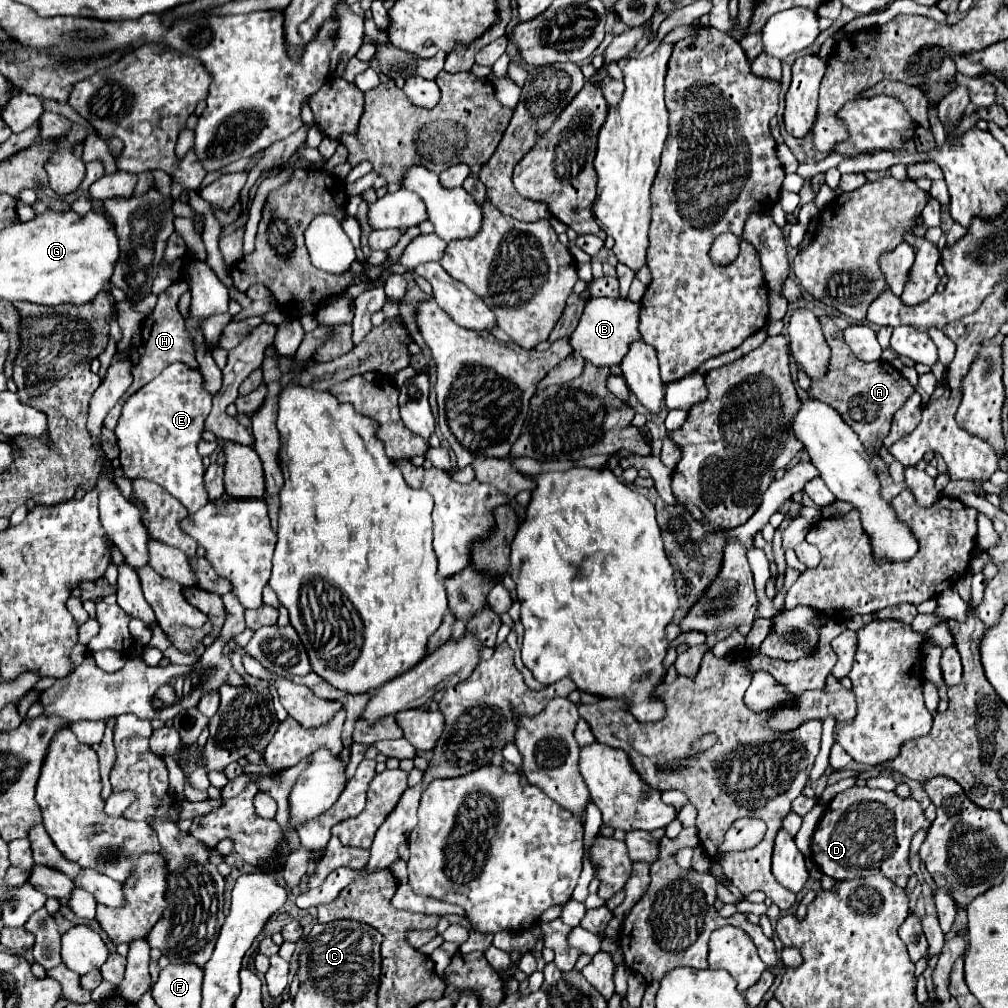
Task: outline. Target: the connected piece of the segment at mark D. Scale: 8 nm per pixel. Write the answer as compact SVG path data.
M855 785L829 801L811 837L811 857L825 875L839 881L881 873L899 887L905 887L913 873L909 867L909 843L919 829L929 827L931 821L925 819L917 799L903 799L895 791L887 793Z

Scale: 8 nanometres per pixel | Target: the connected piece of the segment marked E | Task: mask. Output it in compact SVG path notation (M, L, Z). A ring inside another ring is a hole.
M171 363L169 367L165 367L159 377L155 377L151 383L147 383L137 393L133 393L123 405L123 413L115 427L115 435L117 435L117 445L121 449L119 461L125 471L125 477L129 479L143 477L159 483L173 497L177 497L189 513L195 513L199 507L209 503L211 499L203 489L205 469L197 453L197 443L201 441L201 433L203 433L203 421L209 411L211 411L211 393L205 389L203 373L199 369L191 369L181 363Z

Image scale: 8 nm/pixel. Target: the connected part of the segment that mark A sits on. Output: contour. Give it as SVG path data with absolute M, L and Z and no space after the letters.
M821 317L823 323L823 335L827 339L827 345L831 347L831 361L821 379L813 379L811 387L805 391L807 397L815 397L819 401L829 403L843 421L859 435L863 447L873 457L883 445L883 439L889 433L891 419L895 411L907 401L907 397L913 393L913 385L899 375L899 371L887 363L863 363L859 361L851 349L845 345L841 337L841 329L833 325L831 317Z

